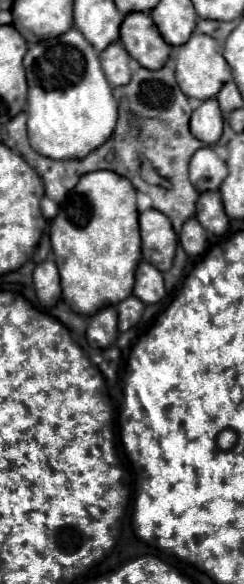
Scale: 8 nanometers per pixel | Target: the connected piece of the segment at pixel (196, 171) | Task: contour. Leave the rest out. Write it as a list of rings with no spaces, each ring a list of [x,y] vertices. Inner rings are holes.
[[[203,146],[197,150],[189,162],[189,180],[197,192],[219,190],[221,182],[227,178],[227,164],[215,154],[213,148]]]

